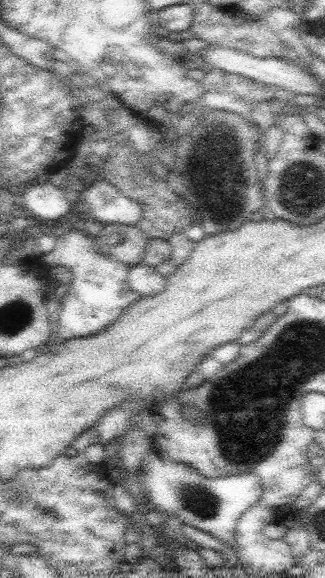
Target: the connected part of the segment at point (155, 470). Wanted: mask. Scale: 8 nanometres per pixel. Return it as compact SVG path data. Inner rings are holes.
M154 447L145 456L144 461L142 461L142 471L138 475L145 491L146 502L143 508L151 508L163 516L173 515L180 520L182 525L190 525L190 527L209 533L221 540L222 543L226 543L229 546L232 545L237 552L237 547L235 547L237 523L246 510L260 501L263 494L260 477L256 473L244 473L244 475L230 475L228 481L206 479L194 467L178 463L172 457L168 457L168 455L160 455L160 451L157 451Z

